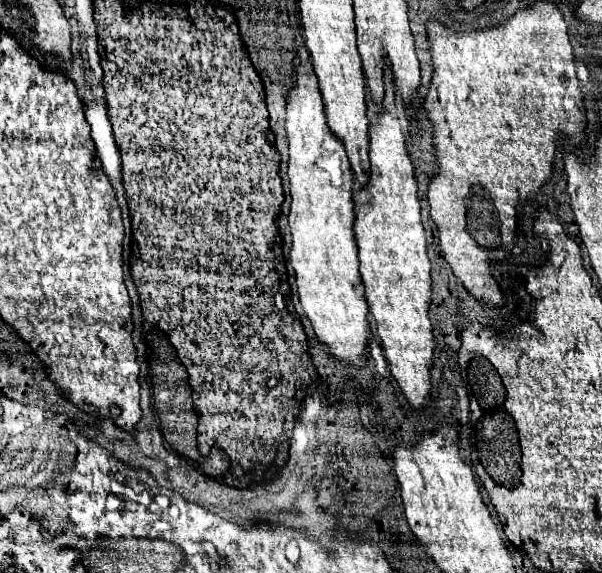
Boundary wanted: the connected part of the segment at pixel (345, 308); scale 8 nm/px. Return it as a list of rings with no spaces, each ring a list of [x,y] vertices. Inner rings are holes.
[[[299,53],[293,57],[293,81],[295,87],[287,91],[285,97],[285,133],[289,141],[289,181],[291,181],[291,213],[289,227],[293,235],[291,247],[291,265],[297,275],[299,299],[305,315],[309,317],[315,335],[321,343],[327,345],[329,353],[337,359],[347,359],[355,365],[361,365],[365,355],[365,345],[369,341],[369,309],[363,297],[363,281],[359,273],[357,245],[353,239],[353,171],[349,157],[345,153],[343,141],[327,125],[325,103],[321,89],[313,71],[311,59],[301,59]]]

